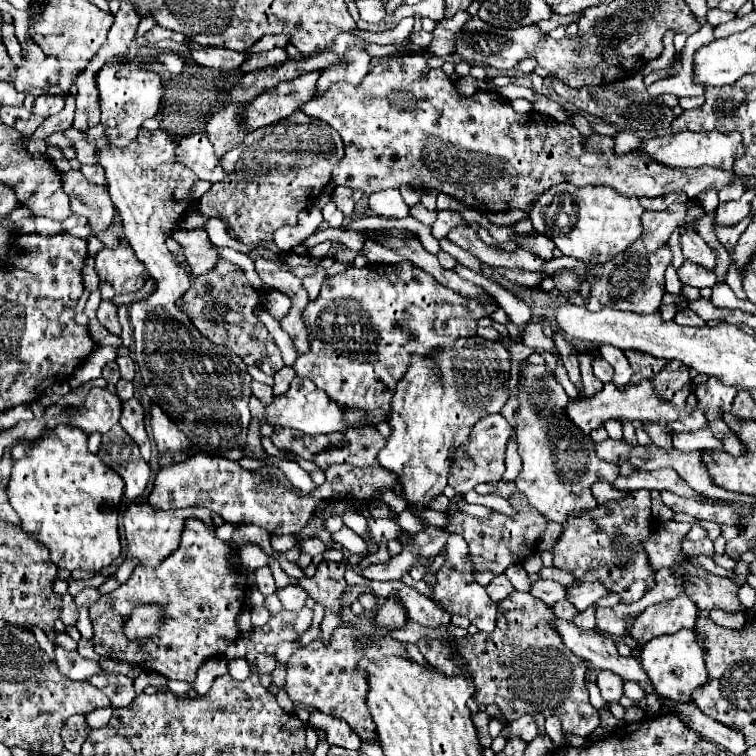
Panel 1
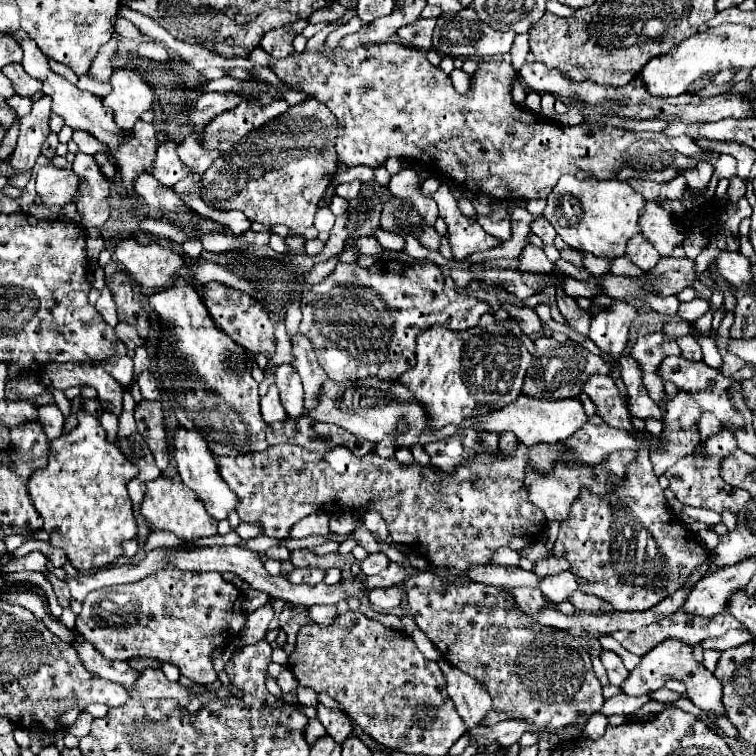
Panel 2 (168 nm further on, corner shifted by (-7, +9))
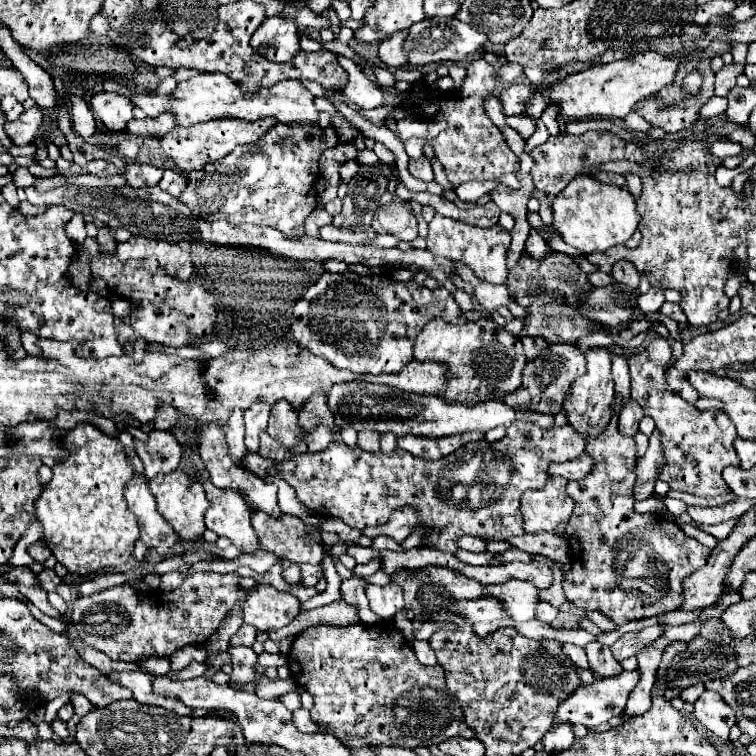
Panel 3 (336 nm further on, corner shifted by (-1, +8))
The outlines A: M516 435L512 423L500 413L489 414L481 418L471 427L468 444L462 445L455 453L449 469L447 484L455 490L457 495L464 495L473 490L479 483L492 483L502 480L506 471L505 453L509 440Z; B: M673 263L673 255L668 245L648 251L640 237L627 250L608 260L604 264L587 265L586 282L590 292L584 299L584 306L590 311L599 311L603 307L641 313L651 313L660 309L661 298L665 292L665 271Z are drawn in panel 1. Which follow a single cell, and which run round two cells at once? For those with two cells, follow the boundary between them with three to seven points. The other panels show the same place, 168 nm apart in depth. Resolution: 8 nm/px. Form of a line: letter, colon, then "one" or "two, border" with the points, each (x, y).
A: one
B: one

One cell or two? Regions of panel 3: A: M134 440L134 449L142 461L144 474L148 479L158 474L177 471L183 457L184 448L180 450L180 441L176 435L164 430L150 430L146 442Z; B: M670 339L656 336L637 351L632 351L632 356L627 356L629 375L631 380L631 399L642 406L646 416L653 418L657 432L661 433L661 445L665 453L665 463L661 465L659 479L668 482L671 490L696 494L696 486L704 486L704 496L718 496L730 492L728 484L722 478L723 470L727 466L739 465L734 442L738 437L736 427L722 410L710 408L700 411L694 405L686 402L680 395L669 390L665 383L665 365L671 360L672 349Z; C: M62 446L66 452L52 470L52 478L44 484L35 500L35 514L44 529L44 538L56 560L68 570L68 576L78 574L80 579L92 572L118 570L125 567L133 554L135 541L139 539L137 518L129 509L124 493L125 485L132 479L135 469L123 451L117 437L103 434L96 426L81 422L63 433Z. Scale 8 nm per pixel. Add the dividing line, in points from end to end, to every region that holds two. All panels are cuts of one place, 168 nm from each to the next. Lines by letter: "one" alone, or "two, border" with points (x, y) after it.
A: one
B: one
C: one

